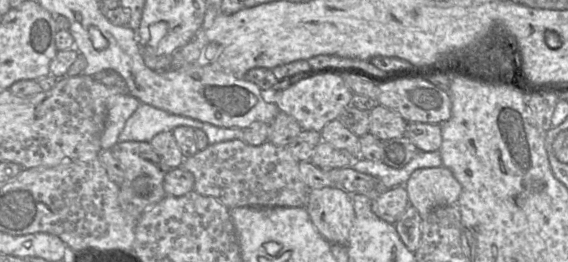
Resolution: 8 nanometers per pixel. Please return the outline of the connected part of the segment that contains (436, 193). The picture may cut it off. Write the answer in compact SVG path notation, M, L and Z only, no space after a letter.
M445 166L434 168L416 169L411 175L404 187L407 190L410 205L419 213L420 217L426 217L433 209L440 206L456 204L461 193L461 185L454 177L453 173Z

